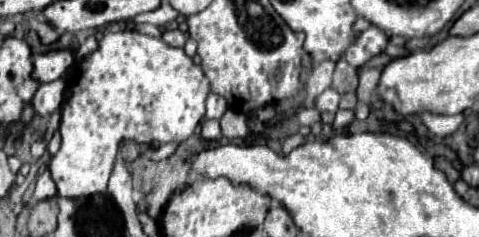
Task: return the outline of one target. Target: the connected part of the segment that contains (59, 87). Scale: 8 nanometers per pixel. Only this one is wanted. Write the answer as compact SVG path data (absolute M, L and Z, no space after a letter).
M57 79L57 81L51 81L51 83L39 83L33 99L31 99L31 105L33 109L43 115L43 117L49 117L53 111L57 111L63 103L63 95L65 95L65 81L63 79Z

